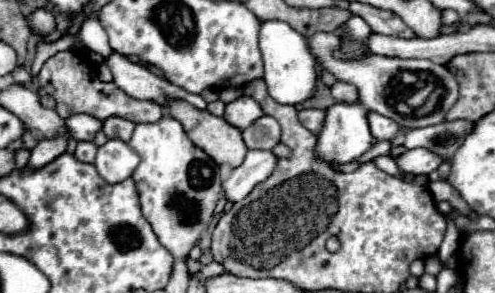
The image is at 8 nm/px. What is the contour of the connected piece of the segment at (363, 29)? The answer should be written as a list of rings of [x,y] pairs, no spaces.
[[[350,16],[342,26],[340,38],[342,38],[342,48],[334,54],[336,58],[352,58],[352,56],[362,56],[366,54],[366,38],[372,34],[370,26],[360,18],[360,16]]]

